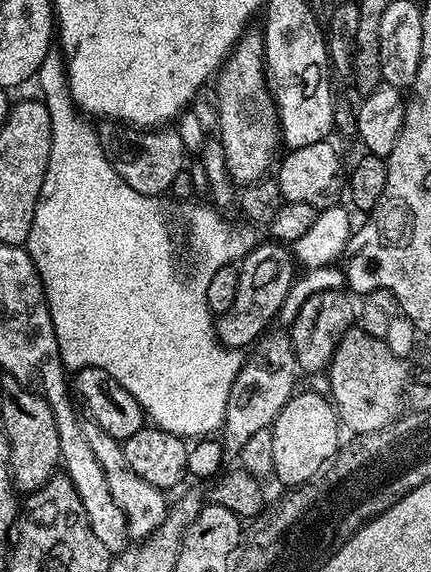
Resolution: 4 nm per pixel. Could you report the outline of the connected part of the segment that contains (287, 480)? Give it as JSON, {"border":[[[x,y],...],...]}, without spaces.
{"border":[[[295,391],[280,410],[270,428],[272,434],[272,462],[278,480],[285,486],[297,486],[312,480],[312,474],[331,456],[340,423],[334,405],[323,393]]]}

